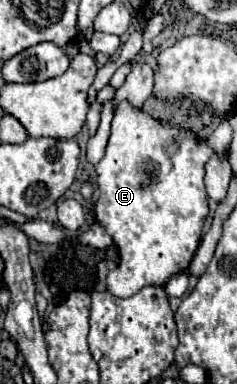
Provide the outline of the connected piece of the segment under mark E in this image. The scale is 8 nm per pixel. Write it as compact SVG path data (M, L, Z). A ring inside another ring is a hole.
M122 100L116 106L104 158L94 166L94 184L98 186L96 218L100 218L100 224L112 236L120 254L120 266L106 276L106 288L110 294L128 298L148 284L164 286L174 274L188 268L210 212L208 194L204 188L204 166L212 156L214 150L208 142L198 140L192 132L186 132L180 126L162 124L142 108L134 108L128 100Z

